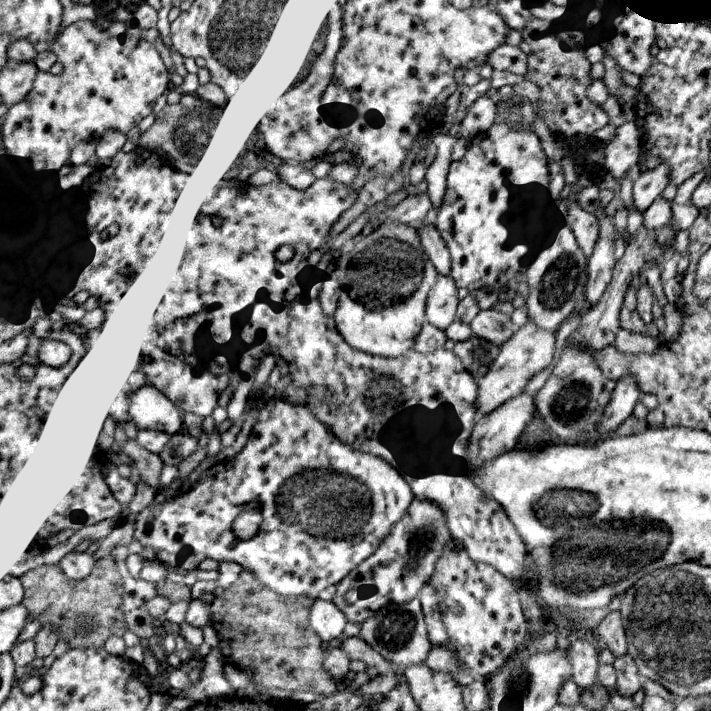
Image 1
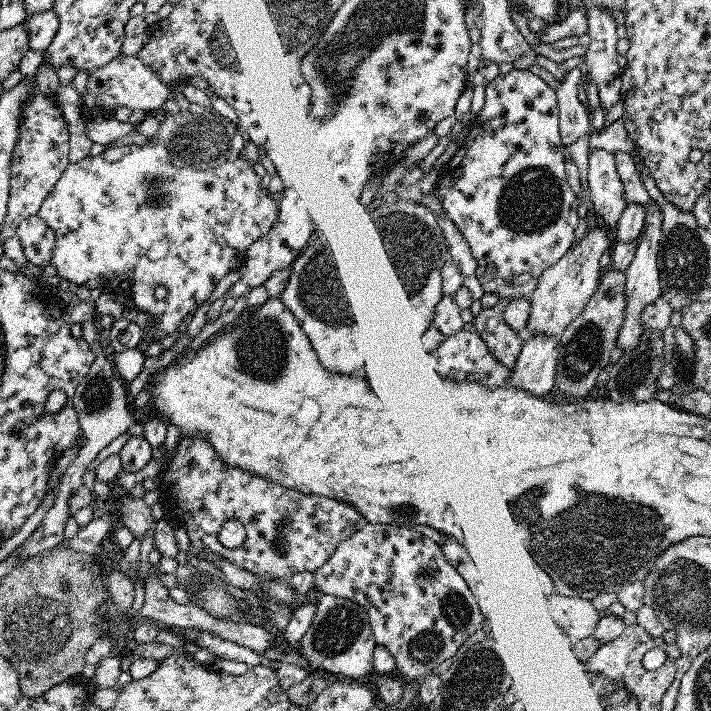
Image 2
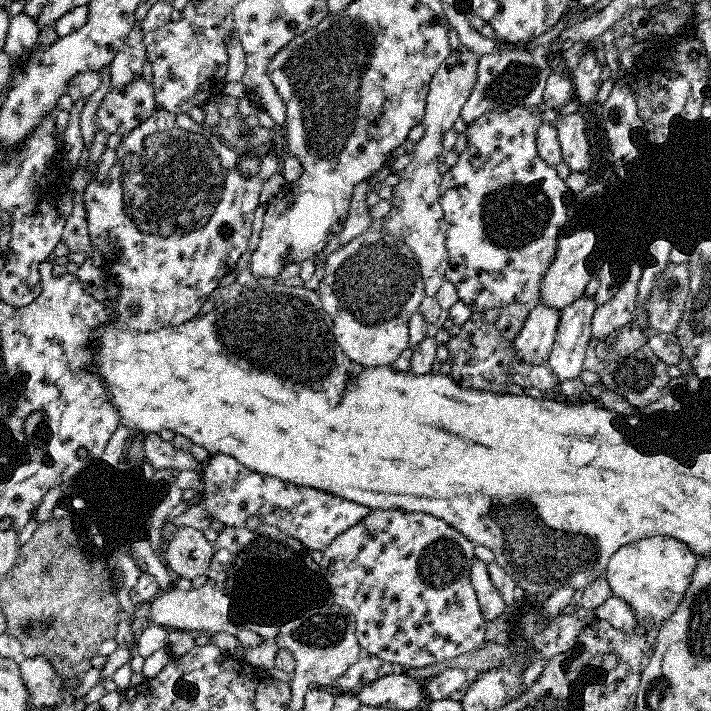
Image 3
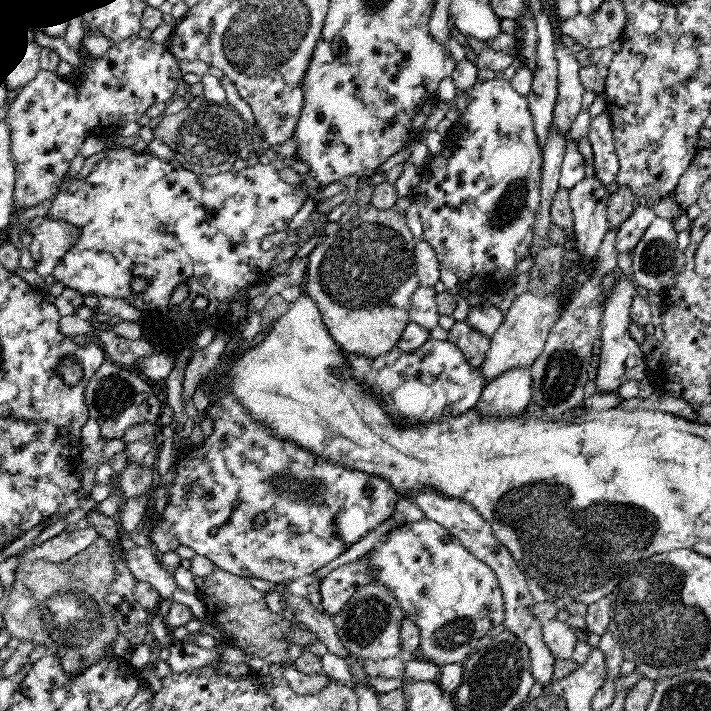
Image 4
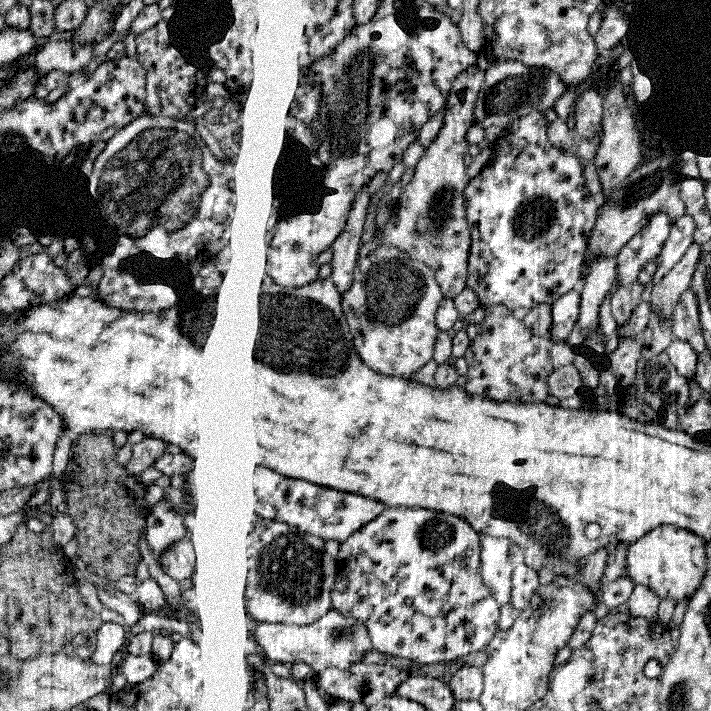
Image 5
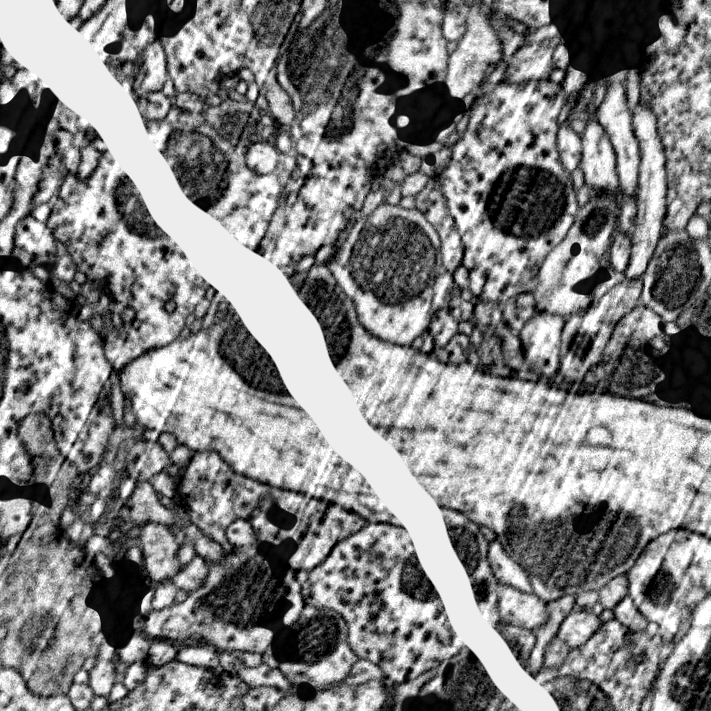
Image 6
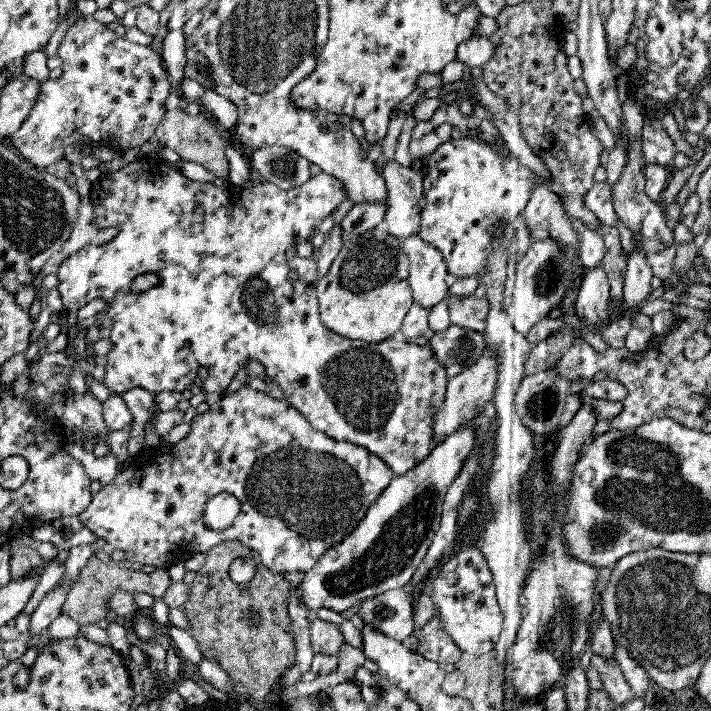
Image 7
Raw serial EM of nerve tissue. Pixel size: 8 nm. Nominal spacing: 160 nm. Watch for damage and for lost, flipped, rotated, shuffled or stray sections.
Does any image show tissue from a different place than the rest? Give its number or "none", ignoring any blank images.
none

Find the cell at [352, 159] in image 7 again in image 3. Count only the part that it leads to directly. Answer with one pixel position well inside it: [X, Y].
[266, 6]

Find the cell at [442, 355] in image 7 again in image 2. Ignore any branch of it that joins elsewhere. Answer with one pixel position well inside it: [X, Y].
[504, 344]

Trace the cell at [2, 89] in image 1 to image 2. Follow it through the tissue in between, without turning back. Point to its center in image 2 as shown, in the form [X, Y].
[8, 48]

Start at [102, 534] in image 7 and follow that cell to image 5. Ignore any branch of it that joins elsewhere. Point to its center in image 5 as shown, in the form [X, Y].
[332, 515]

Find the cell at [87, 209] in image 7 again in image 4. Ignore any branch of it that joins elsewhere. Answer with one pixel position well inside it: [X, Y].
[51, 238]

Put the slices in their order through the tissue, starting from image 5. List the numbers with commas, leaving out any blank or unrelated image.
5, 3, 6, 2, 4, 1, 7

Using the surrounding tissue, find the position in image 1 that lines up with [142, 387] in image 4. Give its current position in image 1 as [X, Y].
[166, 401]

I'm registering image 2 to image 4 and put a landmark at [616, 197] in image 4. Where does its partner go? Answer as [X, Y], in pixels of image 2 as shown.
[633, 189]

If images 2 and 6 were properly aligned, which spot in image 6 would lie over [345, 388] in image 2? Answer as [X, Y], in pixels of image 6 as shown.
[396, 360]

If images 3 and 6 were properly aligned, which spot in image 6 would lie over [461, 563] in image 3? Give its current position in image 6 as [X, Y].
[475, 553]

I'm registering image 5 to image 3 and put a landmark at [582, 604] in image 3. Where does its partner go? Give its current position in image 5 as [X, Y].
[601, 606]

